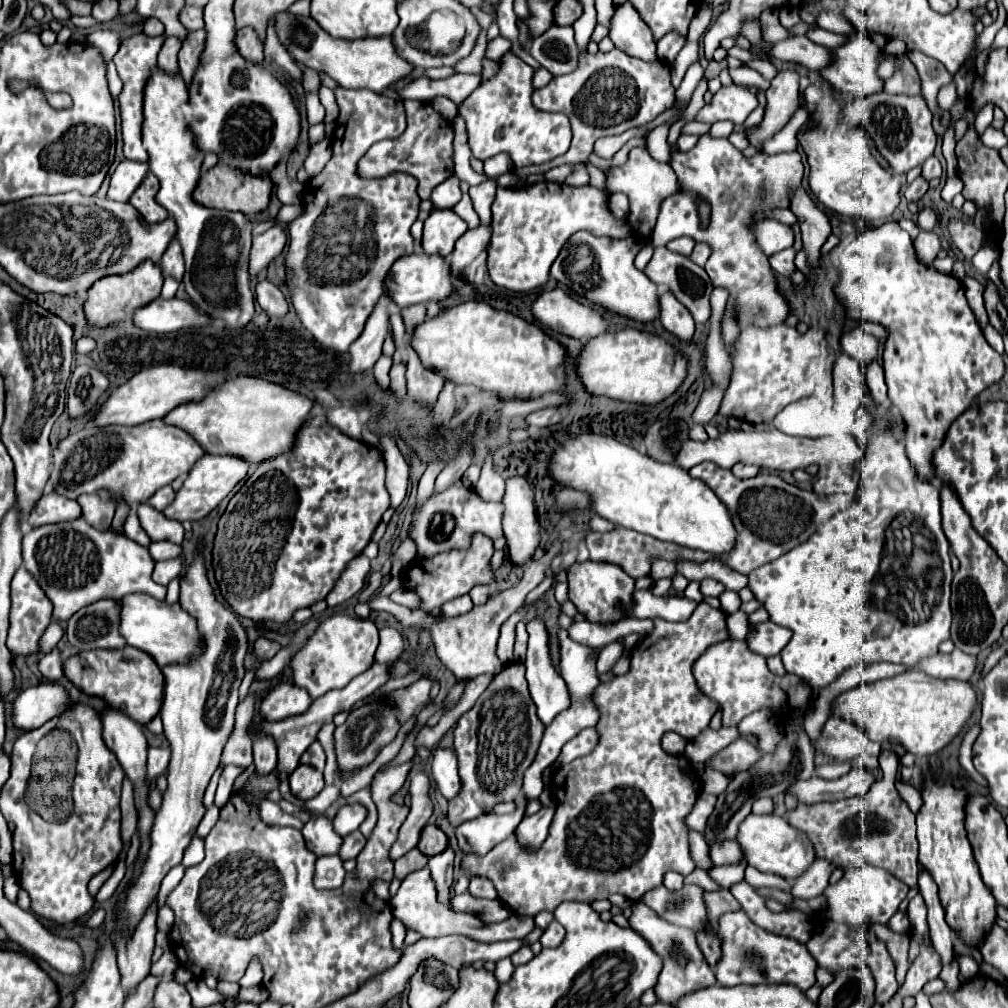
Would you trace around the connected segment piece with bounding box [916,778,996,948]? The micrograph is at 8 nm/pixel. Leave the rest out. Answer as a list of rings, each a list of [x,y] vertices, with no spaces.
[[[928,778],[922,790],[922,798],[924,804],[916,816],[920,862],[926,866],[926,870],[938,884],[938,896],[948,926],[960,936],[960,940],[966,946],[978,948],[978,944],[984,940],[984,936],[996,922],[996,902],[994,896],[990,894],[990,888],[980,878],[972,846],[966,838],[964,828],[966,792],[956,790],[950,784],[936,784],[934,778]]]

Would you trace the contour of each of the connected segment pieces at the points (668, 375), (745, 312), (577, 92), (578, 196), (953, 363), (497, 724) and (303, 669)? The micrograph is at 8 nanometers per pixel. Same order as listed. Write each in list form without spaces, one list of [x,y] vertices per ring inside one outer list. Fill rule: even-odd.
[[[632,328],[620,332],[602,332],[582,342],[582,350],[572,364],[578,382],[592,396],[606,396],[636,404],[662,402],[682,384],[686,376],[686,360],[682,354],[678,354],[662,338]]]
[[[704,134],[692,150],[674,152],[670,166],[682,184],[682,192],[662,202],[650,244],[666,246],[666,242],[678,236],[706,242],[712,254],[704,270],[708,272],[714,288],[726,288],[728,294],[734,298],[738,324],[742,328],[782,324],[790,314],[790,306],[784,294],[778,290],[774,270],[768,264],[768,256],[756,242],[754,224],[756,214],[760,212],[790,208],[792,192],[800,188],[804,176],[800,154],[782,152],[776,156],[768,156],[764,152],[758,152],[756,156],[746,158],[728,142],[728,138],[710,138],[708,134]],[[696,196],[706,198],[712,206],[712,222],[708,228],[700,226]]]
[[[614,48],[610,52],[598,52],[596,56],[580,54],[580,64],[574,72],[570,72],[566,76],[556,76],[548,86],[538,88],[532,94],[534,106],[538,110],[562,112],[570,118],[572,144],[566,154],[562,154],[546,164],[514,170],[518,176],[522,176],[520,186],[526,184],[528,174],[544,174],[546,170],[562,166],[562,164],[586,162],[596,138],[600,138],[600,136],[622,134],[630,128],[652,122],[658,114],[662,114],[664,110],[668,110],[674,104],[674,98],[676,98],[674,92],[676,92],[676,88],[670,82],[670,68],[662,60],[642,62],[640,58],[630,58],[626,52],[622,52],[618,48]]]
[[[536,182],[524,188],[498,188],[492,204],[492,246],[488,248],[488,274],[494,284],[514,290],[514,292],[530,292],[548,282],[550,266],[558,256],[564,242],[578,230],[586,230],[594,236],[608,238],[626,238],[630,236],[630,228],[624,220],[612,216],[608,208],[608,198],[592,186],[566,186],[556,182]]]
[[[886,222],[878,228],[872,228],[872,230],[866,230],[862,234],[858,234],[856,242],[852,242],[838,258],[838,268],[840,268],[840,278],[836,280],[836,286],[834,286],[834,292],[836,296],[840,298],[840,302],[846,306],[848,310],[848,316],[852,318],[858,318],[858,320],[870,320],[870,322],[878,322],[882,324],[886,330],[888,330],[888,340],[884,344],[884,372],[886,372],[886,384],[888,384],[888,398],[890,402],[898,408],[898,412],[902,414],[904,422],[906,422],[906,436],[904,436],[904,444],[906,444],[906,454],[914,466],[914,472],[922,478],[922,480],[934,480],[934,466],[932,466],[932,454],[934,450],[942,444],[942,438],[946,436],[950,424],[954,422],[954,418],[958,418],[958,414],[962,414],[966,408],[972,406],[974,398],[986,390],[990,384],[998,382],[1002,376],[1004,376],[1004,360],[1000,354],[996,354],[990,344],[986,342],[984,334],[982,334],[982,328],[976,326],[976,318],[974,318],[974,312],[970,310],[968,302],[966,302],[966,296],[964,296],[964,286],[952,278],[950,274],[940,274],[936,270],[932,270],[930,266],[924,266],[918,262],[916,258],[916,252],[914,252],[914,246],[912,246],[912,240],[910,236],[898,226],[898,222]]]
[[[506,664],[506,668],[490,682],[486,692],[476,700],[474,708],[468,710],[454,728],[462,792],[450,800],[448,820],[452,826],[478,818],[498,802],[512,802],[522,788],[524,772],[532,764],[544,734],[524,672],[524,666]]]
[[[340,614],[324,618],[314,636],[290,662],[290,668],[294,670],[294,684],[306,688],[314,700],[330,690],[344,688],[352,678],[366,672],[370,664],[374,664],[376,646],[378,646],[378,628],[374,626],[372,620]]]

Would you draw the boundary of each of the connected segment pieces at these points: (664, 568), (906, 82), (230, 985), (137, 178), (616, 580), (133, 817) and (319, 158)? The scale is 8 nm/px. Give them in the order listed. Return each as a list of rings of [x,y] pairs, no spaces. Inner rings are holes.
[[[654,558],[654,562],[652,564],[650,572],[650,576],[654,579],[654,581],[657,581],[662,578],[672,579],[675,573],[676,566],[673,562]]]
[[[904,54],[904,62],[892,78],[886,80],[886,92],[890,94],[906,94],[906,96],[922,96],[916,66],[910,62],[908,54]]]
[[[218,982],[216,990],[224,996],[224,998],[238,998],[238,990],[240,986],[236,982]]]
[[[134,160],[120,162],[112,174],[108,198],[116,200],[116,202],[128,202],[128,198],[140,186],[140,182],[144,180],[146,174],[148,174],[146,162],[134,162]]]
[[[582,562],[572,564],[568,568],[568,598],[576,606],[580,614],[586,616],[588,622],[596,624],[612,624],[618,620],[624,620],[626,614],[622,614],[622,602],[630,602],[634,596],[634,578],[630,578],[620,566],[614,566],[610,562]]]
[[[124,776],[124,784],[122,784],[122,838],[124,842],[132,838],[136,822],[138,822],[138,810],[134,806],[132,782]]]
[[[326,140],[310,148],[310,154],[308,154],[306,162],[304,162],[304,168],[306,168],[306,172],[308,172],[310,178],[322,172],[322,168],[330,160],[330,154],[332,154],[332,150],[330,150],[330,144]]]

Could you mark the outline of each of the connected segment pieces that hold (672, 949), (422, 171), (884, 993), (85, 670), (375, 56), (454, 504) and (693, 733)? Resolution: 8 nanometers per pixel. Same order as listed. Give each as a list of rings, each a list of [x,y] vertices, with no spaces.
[[[634,902],[632,904],[630,928],[636,930],[644,940],[648,940],[650,946],[664,960],[664,968],[662,968],[662,972],[658,976],[658,984],[656,984],[656,994],[658,994],[660,1002],[670,1004],[670,1002],[676,1002],[684,994],[690,994],[690,992],[696,992],[700,988],[708,988],[708,986],[716,984],[714,972],[706,964],[706,960],[704,960],[704,956],[702,956],[702,952],[698,948],[696,936],[690,930],[674,926],[674,924],[658,918],[650,908],[644,906],[644,902]]]
[[[404,100],[404,108],[406,108],[406,120],[408,120],[404,134],[394,138],[394,140],[376,142],[366,152],[366,156],[358,162],[358,174],[362,178],[384,178],[392,172],[414,174],[420,182],[418,184],[418,196],[422,200],[428,200],[432,190],[454,174],[454,162],[452,162],[454,132],[452,132],[452,124],[446,118],[442,118],[428,102]]]
[[[876,866],[848,868],[848,870],[844,870],[844,876],[840,882],[830,884],[824,890],[828,906],[818,912],[818,915],[814,916],[812,920],[813,930],[810,939],[806,942],[806,948],[814,956],[818,966],[826,968],[830,974],[838,974],[840,970],[848,970],[848,968],[862,968],[862,966],[870,968],[874,982],[876,982],[876,1004],[884,1004],[896,994],[896,964],[886,948],[886,942],[880,940],[872,932],[872,926],[876,926],[876,924],[888,926],[888,920],[898,910],[898,904],[906,898],[908,890],[910,888],[904,882],[900,882],[898,878],[894,878],[890,872],[886,872],[882,868],[876,868]]]
[[[126,646],[122,650],[90,650],[80,652],[64,662],[64,674],[90,696],[106,700],[110,706],[126,712],[138,724],[148,724],[162,706],[164,678],[158,664],[142,650]]]
[[[290,12],[274,14],[272,20],[278,40],[282,42],[282,46],[286,46],[286,50],[296,62],[334,78],[342,88],[368,88],[380,94],[384,88],[412,72],[412,66],[394,52],[394,46],[390,46],[392,42],[388,36],[362,40],[332,38],[312,18],[294,16]]]
[[[462,480],[454,482],[444,492],[432,492],[432,496],[414,508],[412,512],[412,538],[418,540],[418,554],[422,558],[434,556],[448,548],[466,548],[470,546],[470,538],[474,532],[482,532],[496,540],[502,536],[502,506],[498,502],[486,502],[478,498],[478,494],[462,484]]]
[[[700,602],[686,622],[666,622],[652,618],[654,630],[632,650],[632,666],[624,676],[616,676],[610,682],[598,684],[592,702],[598,706],[600,720],[596,722],[598,746],[586,754],[562,766],[554,780],[560,788],[560,804],[550,826],[546,842],[538,850],[526,850],[516,834],[494,846],[488,854],[464,854],[460,868],[470,876],[488,878],[498,890],[498,898],[508,904],[516,914],[536,916],[538,912],[554,912],[560,902],[594,902],[604,900],[612,894],[622,894],[628,900],[640,900],[642,894],[662,886],[664,874],[674,870],[688,876],[694,870],[694,862],[688,852],[688,832],[684,826],[687,816],[700,794],[702,784],[694,774],[688,772],[690,764],[686,758],[666,754],[660,740],[666,732],[677,732],[686,740],[693,740],[708,728],[712,716],[718,712],[718,702],[706,698],[694,682],[692,666],[704,654],[706,648],[730,640],[726,628],[726,616]]]

